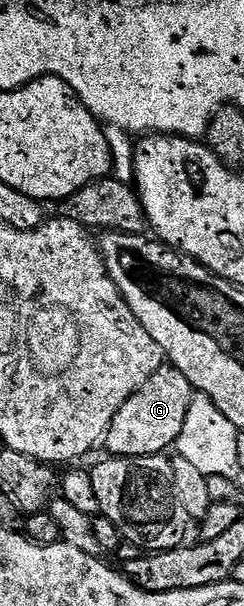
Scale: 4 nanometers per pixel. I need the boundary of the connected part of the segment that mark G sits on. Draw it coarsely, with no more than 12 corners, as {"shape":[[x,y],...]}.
{"shape":[[164,366],[123,403],[111,456],[158,456],[185,426],[193,389]]}

